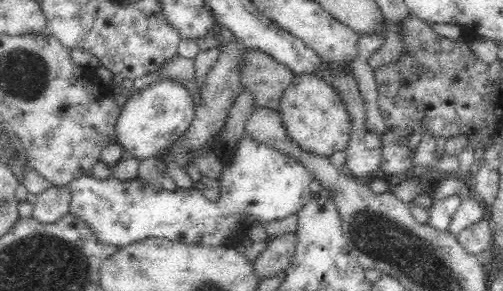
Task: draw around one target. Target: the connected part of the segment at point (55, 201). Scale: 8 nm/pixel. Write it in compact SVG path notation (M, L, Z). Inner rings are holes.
M52 186L46 192L36 195L32 218L40 224L55 223L69 214L69 190L66 186Z

